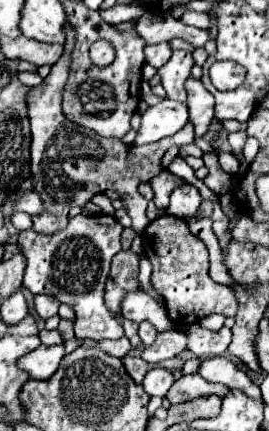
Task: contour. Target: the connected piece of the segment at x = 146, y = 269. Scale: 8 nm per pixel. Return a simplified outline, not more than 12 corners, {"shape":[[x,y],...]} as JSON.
{"shape":[[142,254],[140,282],[150,296],[162,300],[150,282],[152,264]]}

